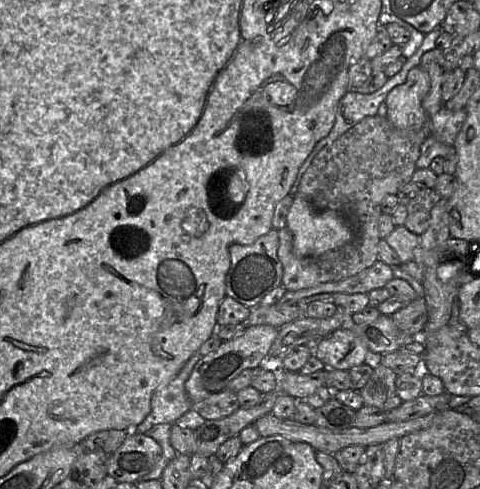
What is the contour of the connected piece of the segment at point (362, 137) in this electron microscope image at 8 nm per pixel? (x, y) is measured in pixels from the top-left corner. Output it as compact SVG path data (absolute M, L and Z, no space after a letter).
M434 48L423 54L420 66L425 69L430 79L430 89L423 100L423 108L428 116L428 123L417 130L401 130L395 128L385 116L375 115L362 119L340 137L324 146L314 157L311 165L301 178L297 194L304 197L311 206L318 210L334 210L344 214L354 231L354 237L346 244L327 251L321 255L298 257L293 252L293 238L290 230L285 227L278 230L279 246L278 258L283 266L281 285L288 291L297 291L317 286L319 284L339 281L358 274L372 266L378 260L377 245L381 239L379 235L379 217L382 214L381 204L385 196L398 192L409 182L417 170L416 161L420 156L422 143L431 135L430 117L437 113L444 105L442 101L442 85L454 69L447 62L442 50Z

